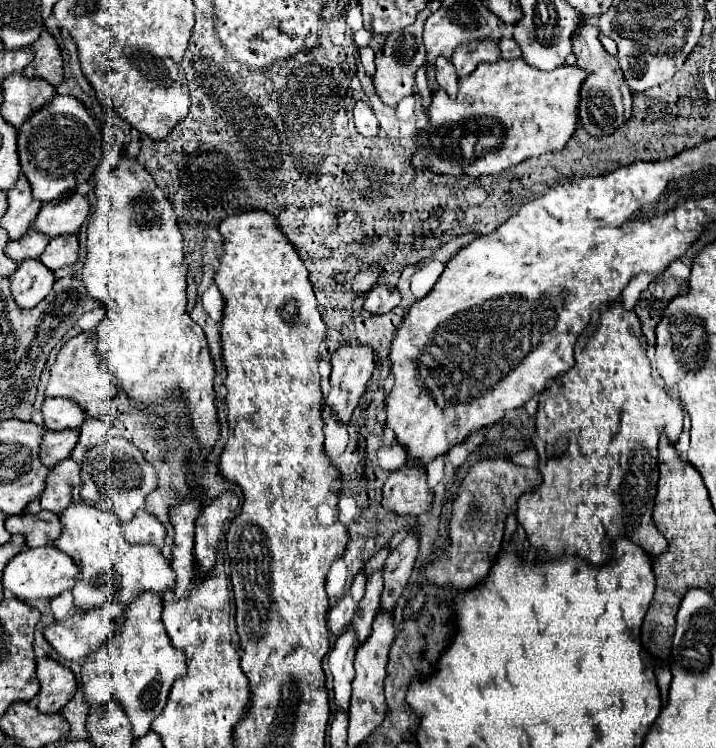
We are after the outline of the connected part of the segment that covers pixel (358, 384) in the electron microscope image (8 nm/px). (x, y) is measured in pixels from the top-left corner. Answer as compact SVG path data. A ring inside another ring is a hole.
M344 341L330 357L330 363L332 363L332 373L330 373L330 393L326 397L326 403L332 407L334 415L342 421L342 423L348 423L350 417L352 417L352 411L354 407L358 405L358 399L362 397L362 393L366 391L366 383L374 371L374 355L372 355L372 347L370 345L362 345L358 341L350 343L350 341Z

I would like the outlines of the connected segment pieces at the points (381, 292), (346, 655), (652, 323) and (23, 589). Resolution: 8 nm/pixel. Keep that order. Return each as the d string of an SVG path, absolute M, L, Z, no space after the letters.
M376 285L364 299L364 309L372 315L388 313L400 303L400 291L392 285Z
M352 623L346 625L344 633L336 639L334 649L330 651L328 665L334 675L334 701L338 709L348 711L348 701L350 701L350 685L354 679L354 655L358 651L356 643L356 633L352 631Z
M670 277L664 279L654 279L646 291L642 291L638 303L634 305L634 313L638 315L640 323L642 323L642 333L646 337L648 345L654 345L656 341L656 325L660 323L660 319L664 317L664 307L668 307L668 303L678 297L684 295L688 291L686 283L676 283Z
M44 545L38 549L28 549L18 553L16 557L12 557L8 561L8 565L4 567L4 577L2 583L4 587L20 601L30 601L30 599L52 599L56 595L60 595L66 589L74 587L74 579L78 575L78 569L74 565L72 559L68 559L68 555L60 553L54 545Z

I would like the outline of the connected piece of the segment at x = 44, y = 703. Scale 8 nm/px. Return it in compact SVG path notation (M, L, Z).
M42 657L36 665L36 675L40 681L38 709L42 713L60 713L62 707L76 693L76 677L62 663Z

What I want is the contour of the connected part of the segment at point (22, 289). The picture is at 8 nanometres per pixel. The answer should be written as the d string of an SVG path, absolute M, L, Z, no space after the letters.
M28 259L20 263L20 267L10 277L14 301L22 309L36 307L50 293L54 281L54 273L48 271L44 263L40 263L38 259Z

